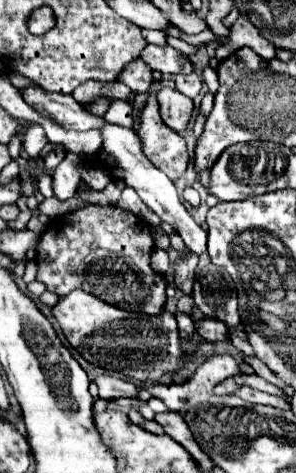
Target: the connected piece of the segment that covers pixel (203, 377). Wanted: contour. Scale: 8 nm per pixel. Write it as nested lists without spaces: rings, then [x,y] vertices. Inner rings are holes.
[[[213,355],[209,357],[195,375],[183,385],[145,385],[140,384],[140,390],[149,389],[153,397],[163,399],[163,403],[179,413],[189,411],[191,407],[205,403],[211,397],[213,385],[227,379],[229,375],[241,373],[241,363],[229,355]]]

